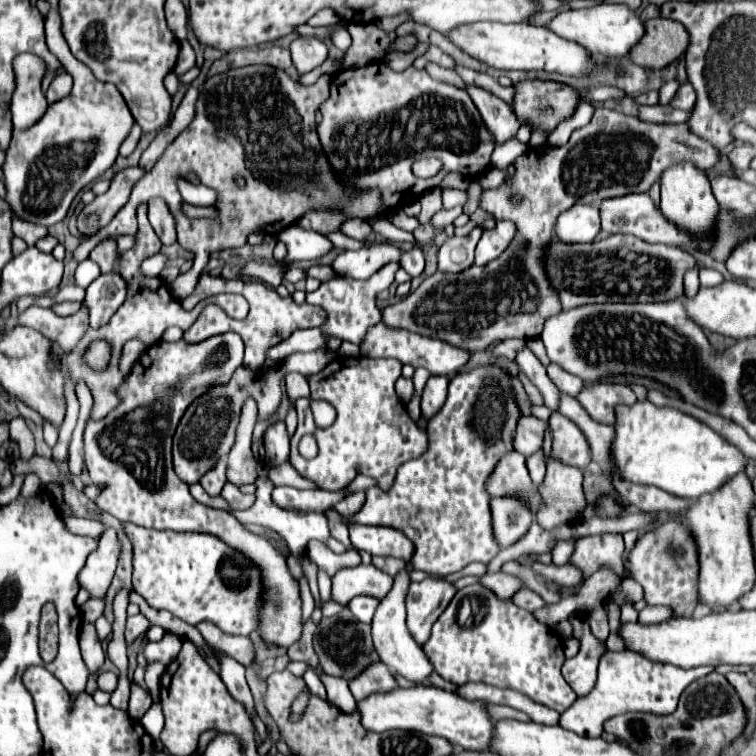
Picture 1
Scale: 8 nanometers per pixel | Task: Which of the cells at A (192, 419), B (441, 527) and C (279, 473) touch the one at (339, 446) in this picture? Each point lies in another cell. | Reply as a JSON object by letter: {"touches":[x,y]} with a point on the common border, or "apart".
{"A":{"touches":[322,369]},"B":{"touches":[406,461]},"C":{"touches":[303,475]}}

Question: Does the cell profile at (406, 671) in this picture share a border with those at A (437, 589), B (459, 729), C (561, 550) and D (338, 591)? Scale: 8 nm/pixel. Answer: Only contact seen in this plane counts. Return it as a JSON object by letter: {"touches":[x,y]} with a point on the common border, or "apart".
{"A":{"touches":[406,617]},"B":{"touches":[420,686]},"C":"apart","D":{"touches":[389,591]}}

